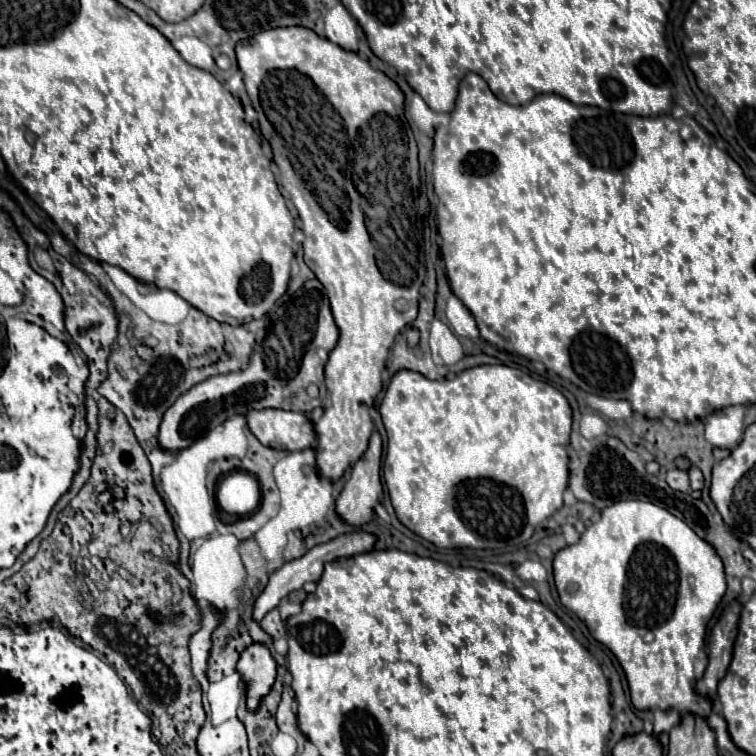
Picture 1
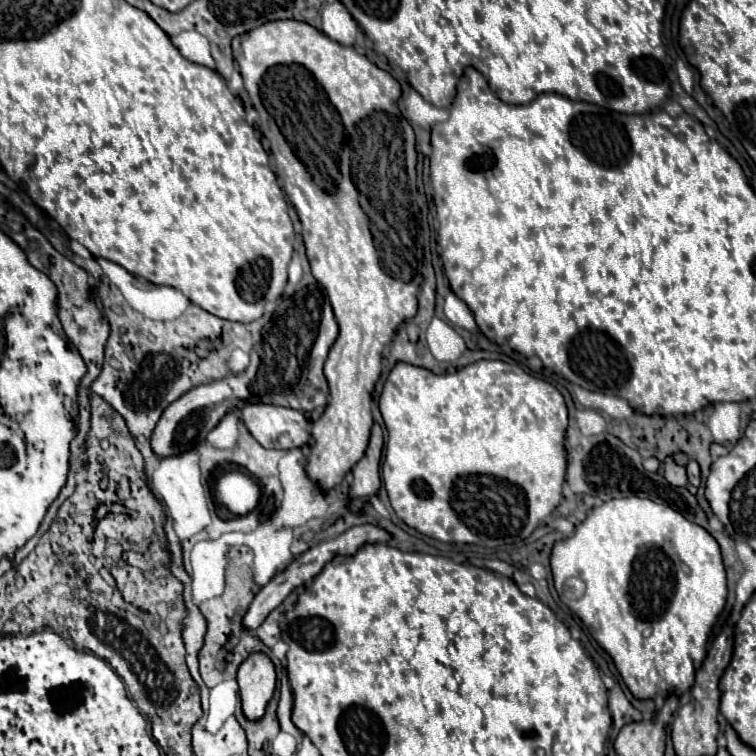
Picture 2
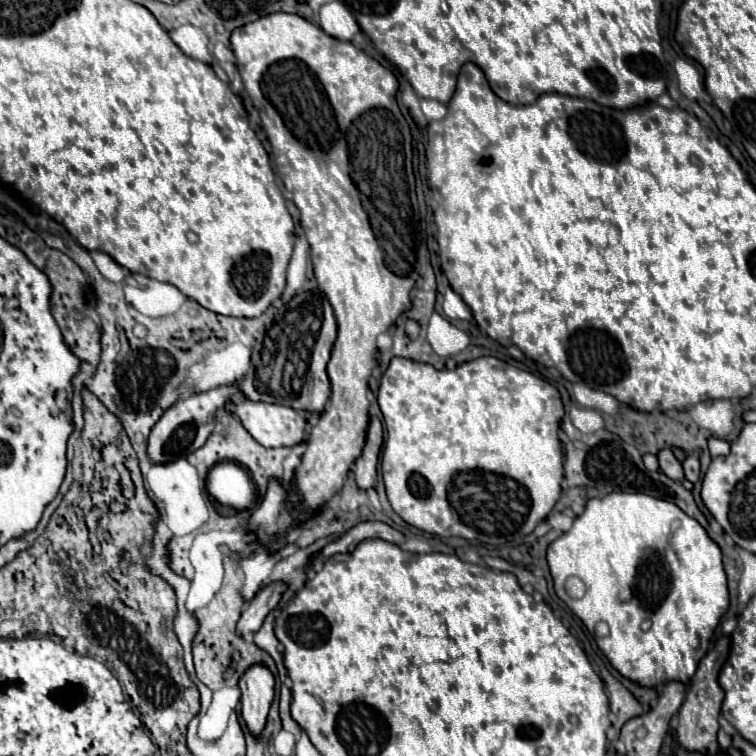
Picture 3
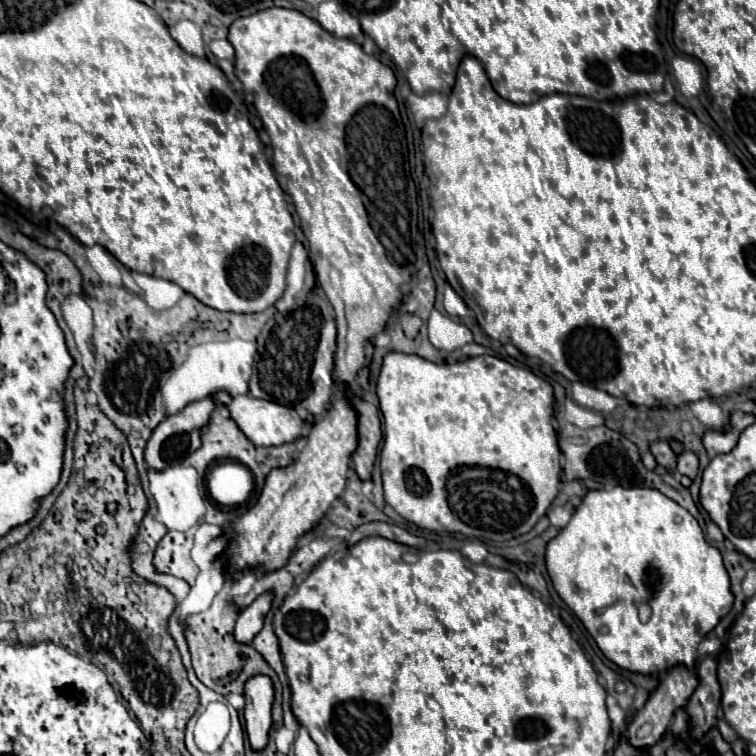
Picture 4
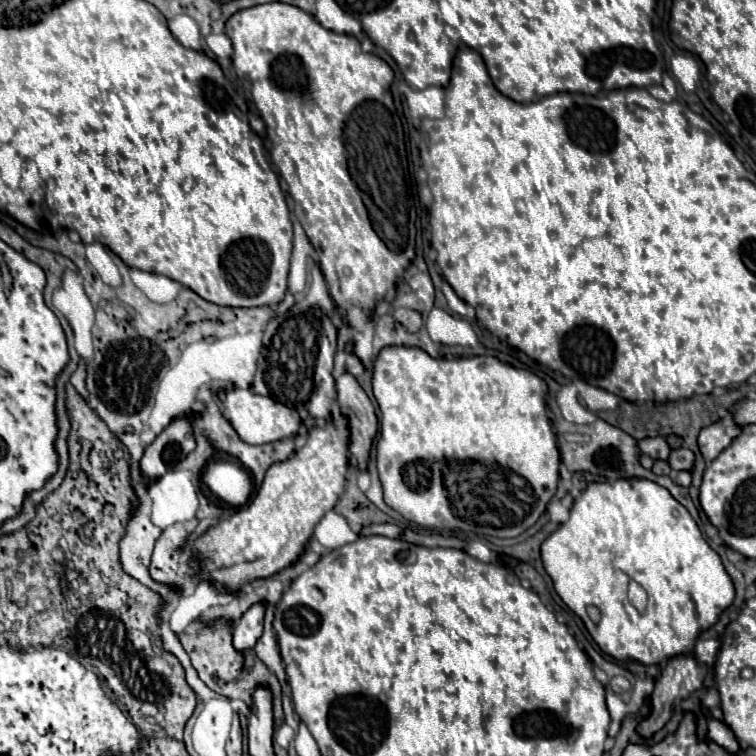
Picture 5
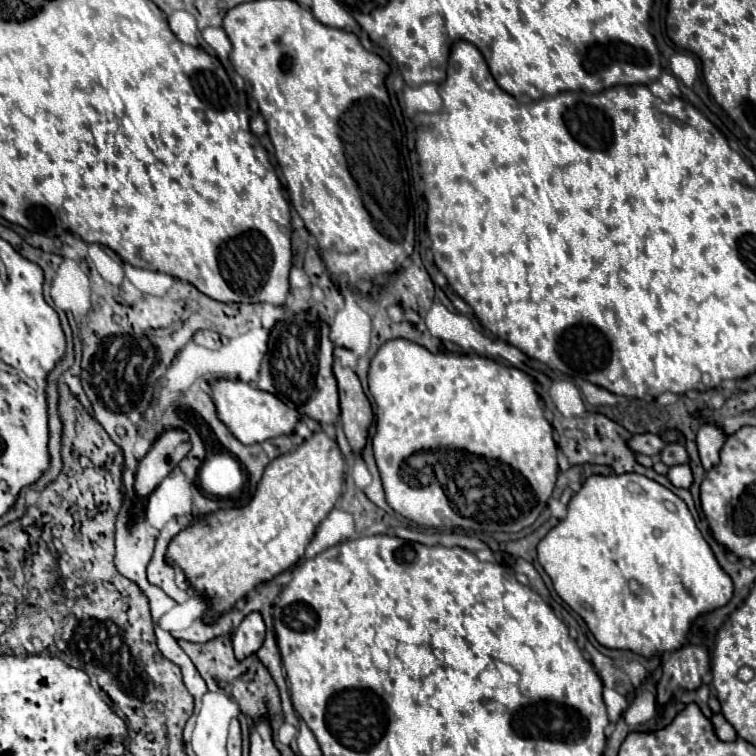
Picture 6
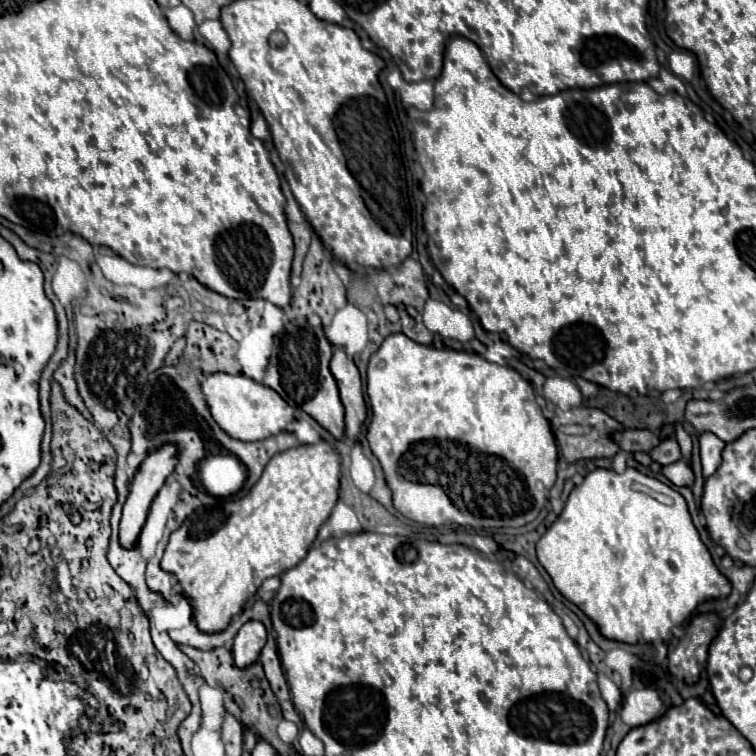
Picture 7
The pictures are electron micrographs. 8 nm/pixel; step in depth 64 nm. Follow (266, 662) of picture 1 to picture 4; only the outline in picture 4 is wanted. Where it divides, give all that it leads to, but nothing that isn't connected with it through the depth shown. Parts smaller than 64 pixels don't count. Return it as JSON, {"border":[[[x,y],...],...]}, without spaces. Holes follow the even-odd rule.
{"border":[[[254,674],[244,684],[244,720],[246,734],[254,750],[262,750],[268,742],[268,732],[272,726],[270,710],[274,702],[272,680],[266,674]]]}

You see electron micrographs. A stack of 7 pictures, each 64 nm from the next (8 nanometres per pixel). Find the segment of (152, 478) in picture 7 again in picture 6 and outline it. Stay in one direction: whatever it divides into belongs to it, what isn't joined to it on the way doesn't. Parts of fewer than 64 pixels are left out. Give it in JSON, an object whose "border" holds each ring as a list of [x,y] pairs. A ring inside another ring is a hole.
{"border":[[[180,428],[166,430],[138,464],[136,472],[138,496],[146,500],[146,496],[156,488],[156,484],[160,484],[160,480],[176,468],[176,464],[190,452],[190,448],[192,444],[184,430]]]}

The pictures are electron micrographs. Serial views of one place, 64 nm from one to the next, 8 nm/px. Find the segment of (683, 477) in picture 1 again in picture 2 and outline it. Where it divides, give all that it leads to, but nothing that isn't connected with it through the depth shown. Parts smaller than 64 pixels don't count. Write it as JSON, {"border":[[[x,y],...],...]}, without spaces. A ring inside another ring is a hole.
{"border":[[[666,458],[664,462],[664,476],[672,486],[680,486],[686,488],[688,486],[688,476],[686,476],[686,468],[678,466],[672,458]]]}

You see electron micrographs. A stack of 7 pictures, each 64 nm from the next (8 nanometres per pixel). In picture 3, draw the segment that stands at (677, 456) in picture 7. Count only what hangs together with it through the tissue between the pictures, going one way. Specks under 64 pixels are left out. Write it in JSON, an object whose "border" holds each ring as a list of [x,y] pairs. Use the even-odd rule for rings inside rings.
{"border":[[[687,456],[684,460],[684,474],[686,474],[686,480],[690,480],[692,484],[698,482],[698,476],[700,476],[700,464],[698,464],[698,458],[696,456]]]}

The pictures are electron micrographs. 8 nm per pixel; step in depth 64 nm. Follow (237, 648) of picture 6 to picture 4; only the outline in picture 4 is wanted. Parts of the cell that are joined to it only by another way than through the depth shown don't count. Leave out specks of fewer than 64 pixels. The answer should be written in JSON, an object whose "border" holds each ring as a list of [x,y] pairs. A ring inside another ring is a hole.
{"border":[[[268,590],[262,596],[258,596],[250,606],[246,606],[236,622],[234,628],[234,636],[240,642],[252,642],[252,638],[260,632],[262,624],[264,624],[264,616],[266,612],[272,608],[272,600],[274,600],[274,592]]]}

